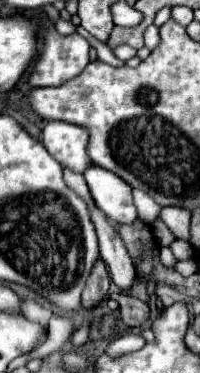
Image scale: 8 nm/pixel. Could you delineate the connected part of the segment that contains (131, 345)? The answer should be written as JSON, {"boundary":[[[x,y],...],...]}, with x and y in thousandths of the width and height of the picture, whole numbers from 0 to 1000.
{"boundary":[[[580,906],[550,928],[540,928],[540,949],[550,954],[610,954],[630,944],[670,944],[690,933],[710,933],[730,922],[720,906]]]}

